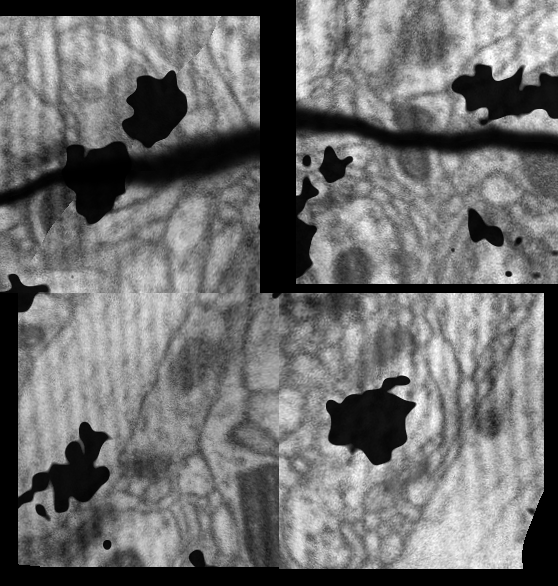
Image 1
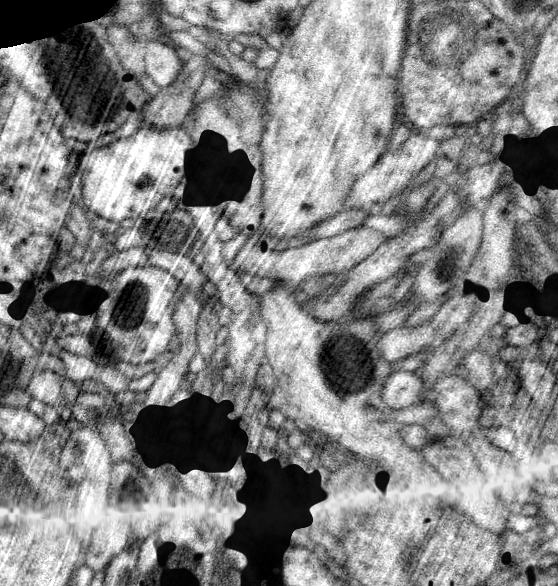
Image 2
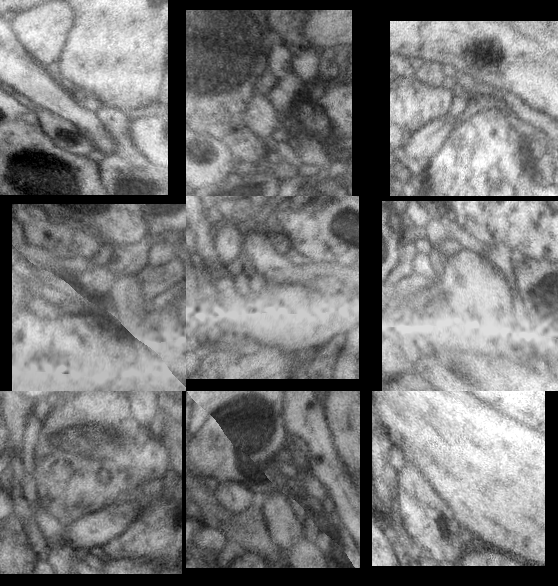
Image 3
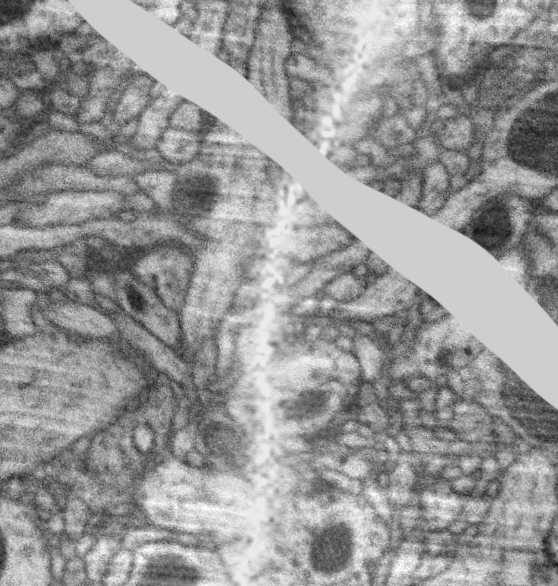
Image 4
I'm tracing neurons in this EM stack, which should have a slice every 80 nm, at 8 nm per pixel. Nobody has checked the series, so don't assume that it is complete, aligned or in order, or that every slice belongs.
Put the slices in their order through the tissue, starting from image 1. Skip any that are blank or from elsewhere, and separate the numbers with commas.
1, 3, 2, 4

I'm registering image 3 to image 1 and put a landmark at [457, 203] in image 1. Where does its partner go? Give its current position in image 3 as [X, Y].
[272, 157]

